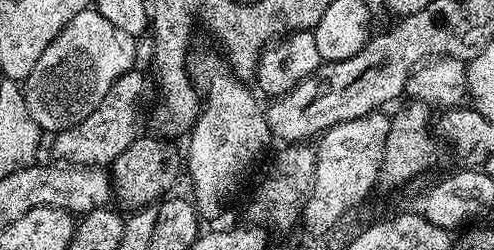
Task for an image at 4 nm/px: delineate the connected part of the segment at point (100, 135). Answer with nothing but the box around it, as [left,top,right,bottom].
[53,68,146,168]

